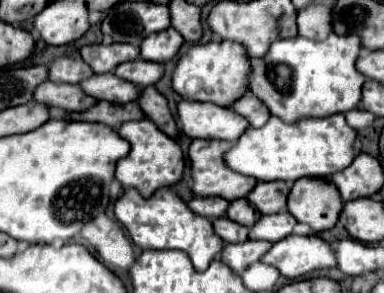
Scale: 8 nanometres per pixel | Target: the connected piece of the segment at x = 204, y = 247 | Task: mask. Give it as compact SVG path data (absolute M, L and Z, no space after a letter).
M162 187L150 197L142 197L138 189L126 189L114 205L114 215L130 233L134 245L140 249L180 249L188 253L196 271L206 271L224 245L224 241L214 233L210 219L192 213L170 187Z

